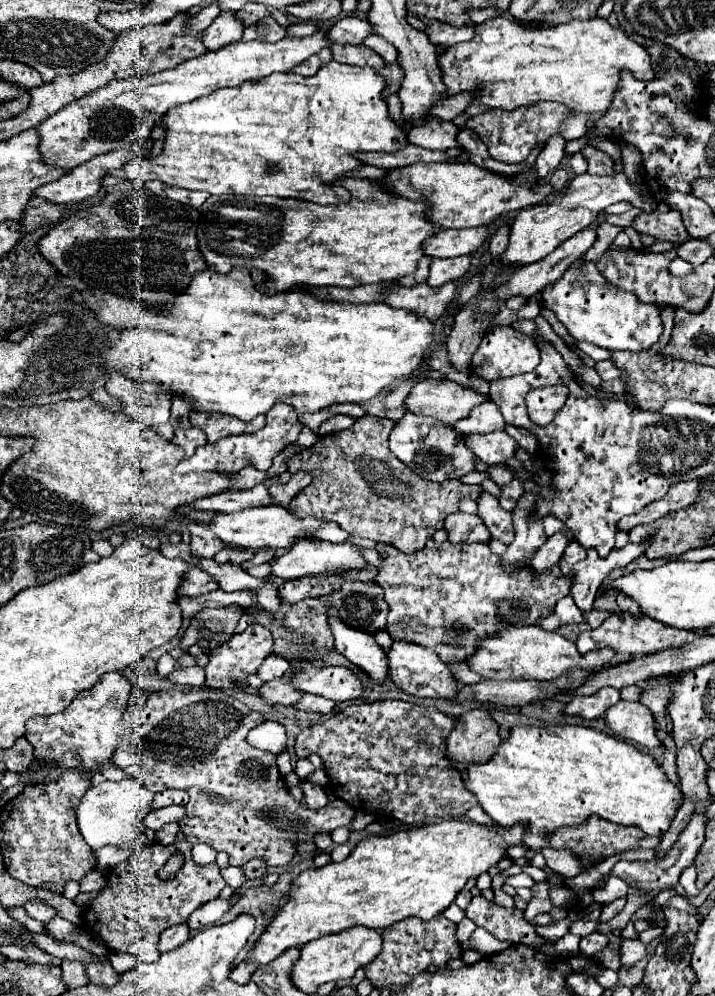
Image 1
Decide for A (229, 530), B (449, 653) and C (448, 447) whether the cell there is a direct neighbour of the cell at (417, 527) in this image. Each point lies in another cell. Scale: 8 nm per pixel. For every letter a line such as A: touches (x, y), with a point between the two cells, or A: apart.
A: touches (318, 520)
B: touches (401, 550)
C: touches (409, 468)

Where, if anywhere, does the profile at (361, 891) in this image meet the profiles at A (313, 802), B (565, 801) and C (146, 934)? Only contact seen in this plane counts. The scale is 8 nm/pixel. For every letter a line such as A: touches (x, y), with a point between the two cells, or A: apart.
A: apart
B: touches (514, 825)
C: apart

